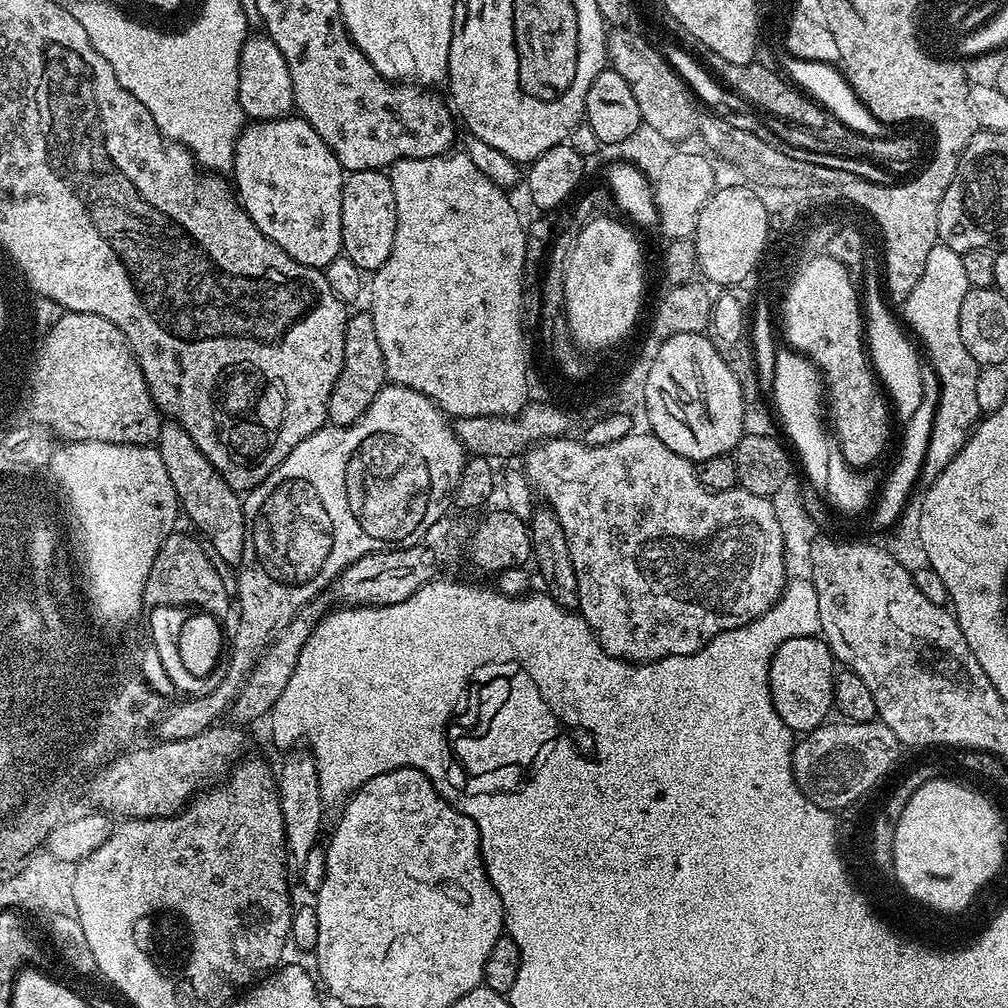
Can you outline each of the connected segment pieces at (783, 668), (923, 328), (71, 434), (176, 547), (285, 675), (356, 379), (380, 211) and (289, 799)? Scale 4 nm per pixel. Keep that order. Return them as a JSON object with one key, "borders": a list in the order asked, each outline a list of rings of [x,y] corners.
{"borders":[[[[820,636],[790,638],[782,642],[782,646],[778,646],[778,650],[772,655],[768,685],[774,702],[774,710],[778,710],[782,722],[786,722],[786,726],[790,726],[793,733],[807,734],[829,719],[828,711],[831,713],[834,708],[834,682],[836,681],[836,672],[832,664],[834,665],[833,654],[828,649],[828,643]]],[[[938,242],[926,257],[926,270],[922,270],[918,286],[914,286],[902,302],[903,323],[918,341],[927,363],[932,365],[936,377],[940,379],[940,401],[922,473],[923,479],[928,482],[942,474],[944,467],[958,455],[982,416],[976,393],[982,365],[970,358],[970,350],[966,350],[962,334],[958,331],[958,312],[962,310],[962,298],[966,298],[968,290],[961,253]]],[[[96,316],[61,321],[43,344],[41,371],[35,377],[35,413],[39,425],[61,441],[153,445],[162,414],[153,402],[145,375],[119,328]]],[[[176,530],[164,539],[163,546],[158,550],[158,558],[154,558],[154,566],[150,566],[150,574],[146,578],[144,603],[151,607],[169,604],[170,607],[182,608],[197,604],[197,609],[223,618],[230,607],[229,585],[228,588],[224,585],[219,572],[221,569],[214,563],[205,545],[195,535],[192,536],[183,536],[180,530]]],[[[445,514],[438,522],[434,522],[434,526],[430,526],[430,530],[426,530],[421,543],[389,552],[371,552],[343,568],[332,581],[326,595],[315,596],[304,604],[296,613],[296,617],[289,620],[282,632],[261,654],[241,686],[236,700],[231,704],[231,723],[236,726],[247,726],[251,720],[263,721],[271,713],[274,702],[278,702],[282,690],[286,690],[286,682],[290,682],[290,674],[294,674],[298,654],[308,641],[308,635],[316,629],[316,625],[329,611],[327,596],[336,606],[375,606],[402,602],[431,580],[437,579],[447,564],[452,564],[459,558],[463,548],[465,551],[469,530],[470,524],[468,528],[466,521],[451,520],[451,515]]],[[[367,311],[360,314],[353,313],[349,317],[343,343],[342,370],[331,391],[330,402],[327,403],[327,421],[333,427],[356,424],[380,393],[386,379],[385,360],[382,358],[382,350],[378,344],[371,313]]],[[[367,168],[361,172],[349,172],[344,177],[342,186],[342,252],[364,274],[374,274],[390,258],[390,250],[394,250],[394,234],[396,233],[396,203],[394,202],[394,186],[390,182],[388,172]]],[[[292,750],[287,753],[288,756],[281,766],[280,772],[278,768],[278,779],[275,781],[274,787],[280,794],[280,809],[282,810],[282,826],[286,834],[286,846],[291,863],[296,866],[302,866],[306,862],[306,854],[310,854],[310,850],[314,850],[321,843],[320,827],[324,824],[324,811],[326,805],[324,799],[320,796],[320,783],[318,782],[318,766],[311,752],[307,750]]]]}

